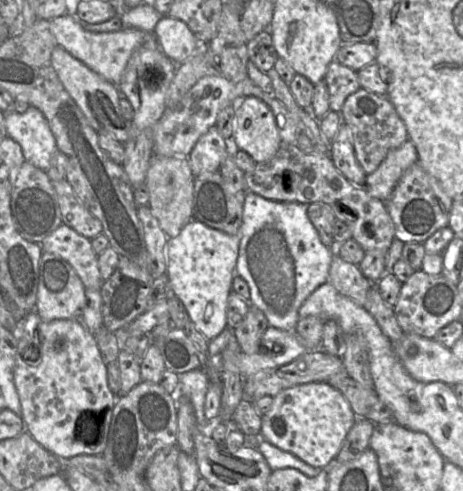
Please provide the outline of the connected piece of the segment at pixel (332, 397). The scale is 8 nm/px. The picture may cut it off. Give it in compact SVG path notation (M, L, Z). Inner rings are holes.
M328 383L300 384L284 389L273 397L271 408L262 416L260 436L312 467L327 469L339 454L357 419L343 394Z

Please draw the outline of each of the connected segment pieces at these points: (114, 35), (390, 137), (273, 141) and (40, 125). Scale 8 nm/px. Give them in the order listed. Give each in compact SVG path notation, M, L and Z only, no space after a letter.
M66 13L50 20L50 30L57 46L82 61L104 79L117 85L133 53L141 47L159 47L153 32L126 28L115 32L92 32L74 15Z
M361 87L345 100L341 118L342 123L351 131L356 159L367 175L379 167L391 150L401 146L409 138L404 122L388 97Z
M255 96L236 104L231 147L248 153L256 163L275 156L281 143L279 129L269 106Z
M29 106L23 113L3 112L7 136L20 145L25 161L47 171L51 157L58 148L43 113L34 106Z

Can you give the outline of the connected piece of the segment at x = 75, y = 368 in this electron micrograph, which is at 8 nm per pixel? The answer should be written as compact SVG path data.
M33 311L31 313L29 313L23 320L21 321L17 321L17 329L16 331L11 331L11 332L16 332L16 339L17 339L17 351L16 351L16 355L15 355L15 365L14 365L14 383L15 383L15 387L19 396L19 400L20 400L20 404L21 404L21 418L25 424L25 428L26 431L34 438L34 440L36 442L38 442L44 449L46 449L47 451L49 451L50 453L52 453L53 455L55 455L57 458L71 458L71 457L75 457L78 455L89 455L89 452L97 452L97 445L88 445L85 446L84 442L96 442L96 437L99 439L102 436L103 433L103 428L104 428L104 423L101 424L100 420L104 420L103 416L101 414L103 414L103 412L109 412L109 407L111 406L111 413L113 412L113 408L116 404L116 399L118 396L116 396L109 388L108 385L108 379L107 379L107 365L105 365L105 363L102 360L99 348L97 346L96 340L95 340L95 336L94 336L94 332L89 331L84 324L82 323L82 321L80 319L55 319L55 320L51 320L51 321L43 321L39 318L38 314Z

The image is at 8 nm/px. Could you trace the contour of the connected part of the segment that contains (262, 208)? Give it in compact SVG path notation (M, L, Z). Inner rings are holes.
M246 191L243 204L236 274L243 278L249 287L250 305L264 313L269 326L284 331L295 331L301 305L319 286L328 282L329 268L335 251L321 242L307 215L308 206L309 204L299 202L269 200L251 191Z

